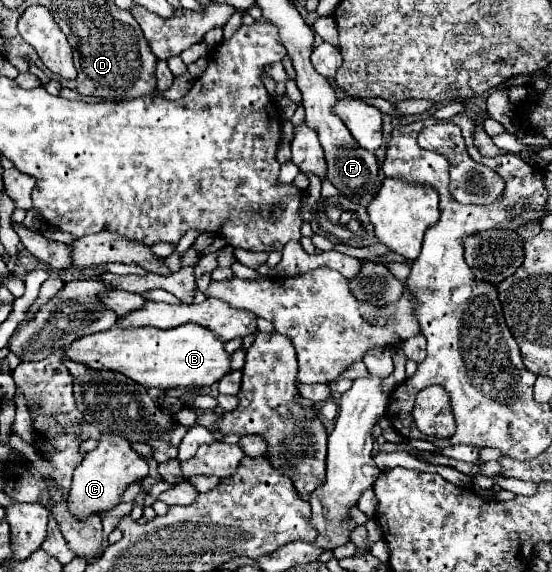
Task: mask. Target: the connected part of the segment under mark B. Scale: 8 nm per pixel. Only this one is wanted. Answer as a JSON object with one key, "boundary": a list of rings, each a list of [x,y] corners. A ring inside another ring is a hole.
{"boundary":[[[113,326],[109,330],[89,334],[77,338],[63,352],[65,358],[73,362],[81,362],[89,370],[115,370],[125,374],[147,388],[205,388],[219,382],[231,364],[231,356],[223,350],[223,342],[215,338],[209,330],[201,326],[179,326],[175,330],[159,330],[159,328],[119,328]]]}

